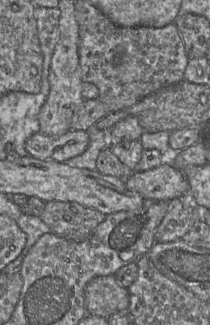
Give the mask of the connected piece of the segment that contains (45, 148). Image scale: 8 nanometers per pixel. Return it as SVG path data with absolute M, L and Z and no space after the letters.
M69 130L61 136L46 136L37 133L25 145L29 156L40 160L65 162L79 156L89 145L89 134L84 130Z

